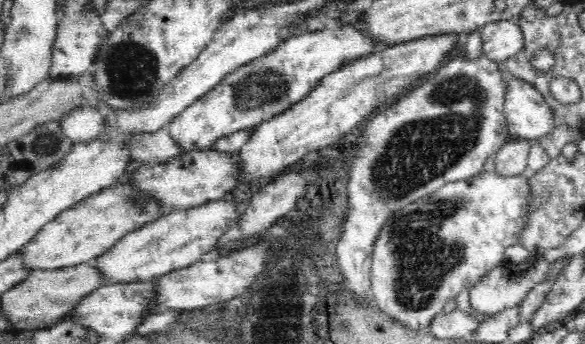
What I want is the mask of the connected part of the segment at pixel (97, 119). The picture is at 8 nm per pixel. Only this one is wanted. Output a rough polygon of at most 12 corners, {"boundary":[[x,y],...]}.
{"boundary":[[77,107],[59,122],[76,144],[98,136],[104,116],[94,107]]}

